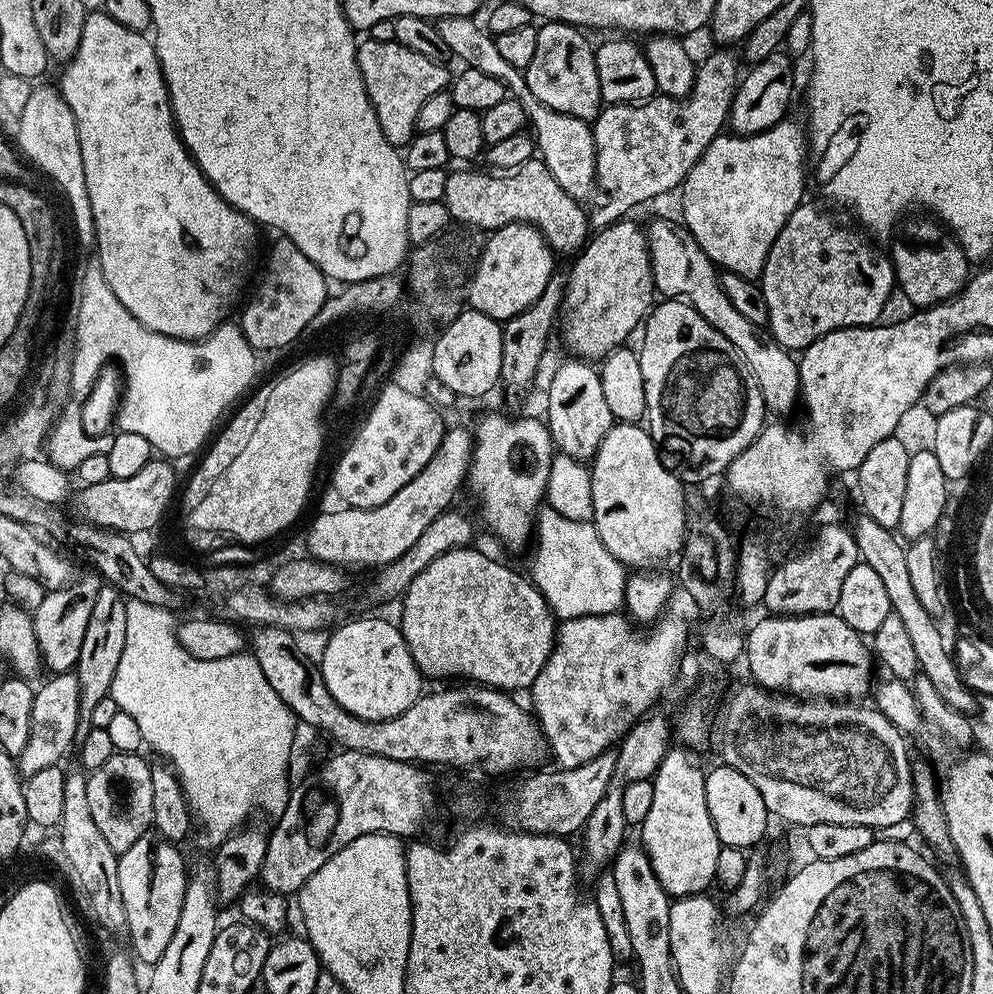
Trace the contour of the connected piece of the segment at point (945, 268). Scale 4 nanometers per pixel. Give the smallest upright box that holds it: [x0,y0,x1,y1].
[890,219,970,309]

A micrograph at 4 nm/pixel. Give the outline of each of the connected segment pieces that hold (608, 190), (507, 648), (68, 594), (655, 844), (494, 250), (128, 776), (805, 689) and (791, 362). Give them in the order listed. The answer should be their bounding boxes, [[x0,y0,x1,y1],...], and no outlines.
[[589,48,740,230],[398,546,558,694],[31,575,102,673],[638,747,722,897],[466,224,554,322],[87,753,152,856],[746,614,874,702],[647,220,801,417]]

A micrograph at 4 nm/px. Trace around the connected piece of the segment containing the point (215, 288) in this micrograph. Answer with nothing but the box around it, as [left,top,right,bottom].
[58,11,260,340]

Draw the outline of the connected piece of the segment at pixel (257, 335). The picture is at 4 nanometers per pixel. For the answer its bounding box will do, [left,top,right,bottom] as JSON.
[238,238,330,350]

